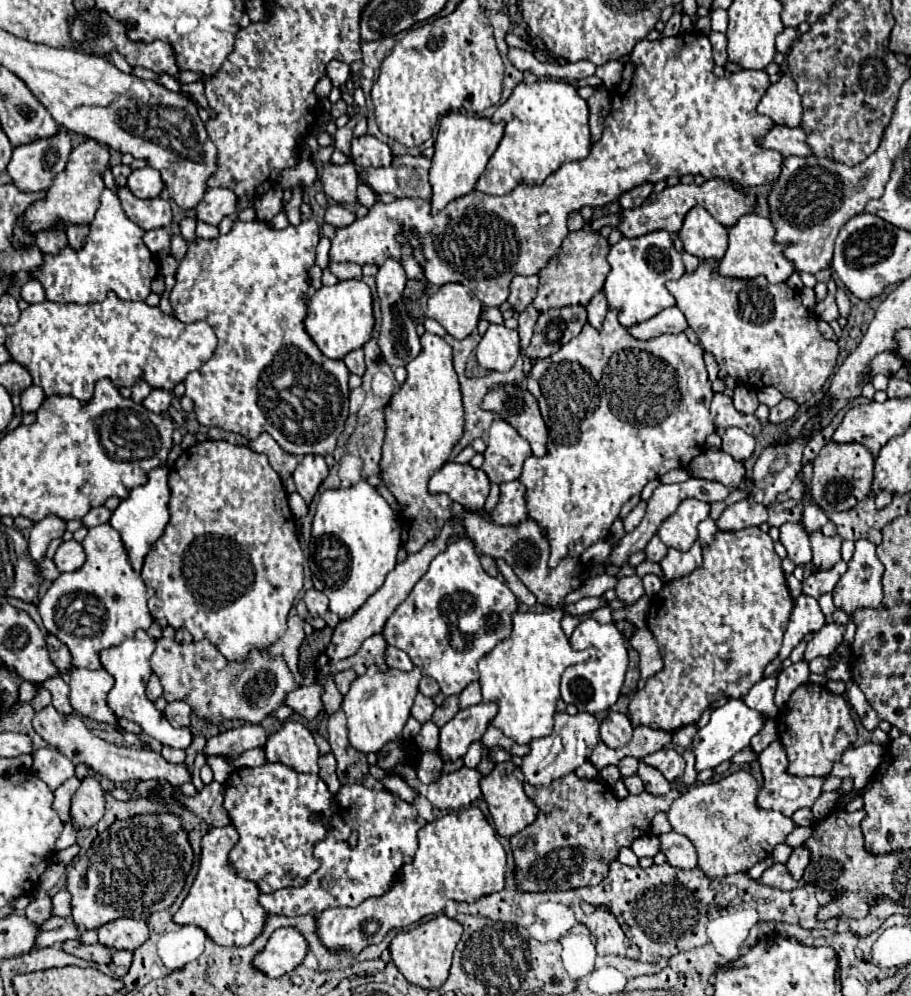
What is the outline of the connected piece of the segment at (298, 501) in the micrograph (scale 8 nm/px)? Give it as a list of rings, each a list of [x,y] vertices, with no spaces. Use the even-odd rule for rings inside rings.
[[[293,492],[293,494],[289,494],[289,506],[291,506],[291,512],[295,514],[295,518],[301,518],[301,516],[305,516],[307,514],[307,502],[297,494],[297,492]]]

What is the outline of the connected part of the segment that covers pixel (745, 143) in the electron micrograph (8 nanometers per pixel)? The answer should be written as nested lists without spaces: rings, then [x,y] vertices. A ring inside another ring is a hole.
[[[699,30],[655,42],[641,40],[629,54],[621,84],[611,90],[611,112],[605,118],[603,136],[591,148],[589,158],[581,162],[567,162],[539,186],[519,184],[515,190],[503,196],[471,192],[449,202],[449,206],[439,214],[431,214],[431,200],[421,198],[403,198],[391,204],[375,202],[365,218],[357,218],[351,226],[337,228],[337,234],[331,240],[329,256],[333,262],[355,262],[361,266],[383,266],[387,258],[401,262],[401,242],[397,236],[405,234],[413,250],[413,258],[423,268],[429,284],[443,286],[449,282],[459,282],[471,288],[485,306],[501,306],[509,296],[509,286],[515,276],[537,274],[559,252],[565,236],[569,234],[567,216],[571,212],[579,212],[583,206],[605,206],[619,200],[623,192],[643,182],[655,184],[667,180],[669,176],[683,174],[701,174],[707,180],[735,180],[741,188],[761,186],[767,180],[777,180],[783,162],[781,154],[761,150],[755,144],[755,140],[773,126],[769,116],[761,116],[755,110],[769,86],[769,76],[763,70],[741,70],[729,78],[717,78],[713,74],[711,42]],[[543,212],[551,216],[551,224],[547,226],[539,226],[537,222],[539,214]]]

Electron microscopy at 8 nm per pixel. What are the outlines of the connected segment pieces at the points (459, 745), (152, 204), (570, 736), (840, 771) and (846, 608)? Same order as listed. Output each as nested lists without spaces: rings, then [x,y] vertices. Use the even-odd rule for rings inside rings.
[[[481,702],[481,704],[459,710],[441,728],[441,734],[439,734],[441,738],[439,752],[443,760],[451,762],[461,758],[475,740],[481,740],[487,726],[497,716],[497,712],[499,712],[499,706],[495,702],[489,702],[489,704]]]
[[[106,169],[102,175],[106,188],[111,188],[117,192],[117,196],[121,198],[121,204],[125,206],[125,212],[129,214],[129,218],[133,222],[137,222],[137,226],[141,226],[143,230],[153,230],[153,228],[163,228],[167,224],[171,224],[171,206],[169,200],[163,198],[153,198],[153,200],[141,200],[137,196],[133,196],[127,188],[117,188],[113,182],[111,169]]]
[[[557,712],[553,732],[545,738],[535,738],[533,742],[529,742],[531,752],[523,758],[523,766],[521,766],[525,780],[533,786],[545,786],[545,784],[553,782],[555,778],[573,772],[577,766],[587,762],[587,758],[589,758],[591,750],[597,746],[597,742],[599,742],[599,722],[593,714],[577,712],[575,716],[571,716],[567,712]],[[555,740],[561,742],[561,750],[555,750]]]
[[[863,744],[857,748],[849,748],[845,750],[841,762],[837,762],[837,766],[833,766],[831,774],[839,776],[841,780],[851,778],[853,780],[853,790],[851,794],[863,790],[869,780],[873,778],[873,774],[877,772],[877,766],[883,760],[883,748],[879,744]]]
[[[857,540],[849,568],[833,590],[835,606],[847,614],[853,614],[859,608],[877,608],[883,598],[881,576],[883,564],[875,554],[875,544]]]

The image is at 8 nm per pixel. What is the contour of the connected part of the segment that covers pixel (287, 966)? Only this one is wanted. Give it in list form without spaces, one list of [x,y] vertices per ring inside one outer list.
[[[279,928],[271,934],[265,950],[257,956],[257,970],[271,978],[293,972],[309,952],[309,942],[297,928]]]

